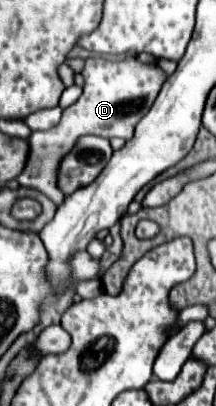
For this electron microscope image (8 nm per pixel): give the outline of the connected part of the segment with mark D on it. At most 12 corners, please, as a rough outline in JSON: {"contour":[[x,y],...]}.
{"contour":[[86,59],[84,93],[30,135],[22,187],[56,207],[58,161],[78,137],[130,139],[166,73]]}

